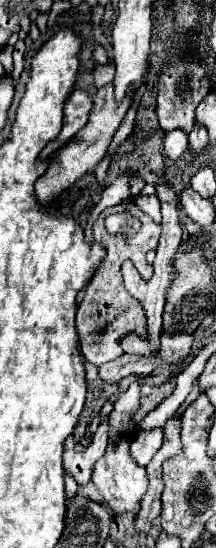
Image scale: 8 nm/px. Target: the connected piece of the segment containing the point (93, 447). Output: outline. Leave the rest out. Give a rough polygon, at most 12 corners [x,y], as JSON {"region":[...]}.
{"region":[[104,420],[84,452],[64,450],[64,470],[78,486],[90,482],[108,446]]}

